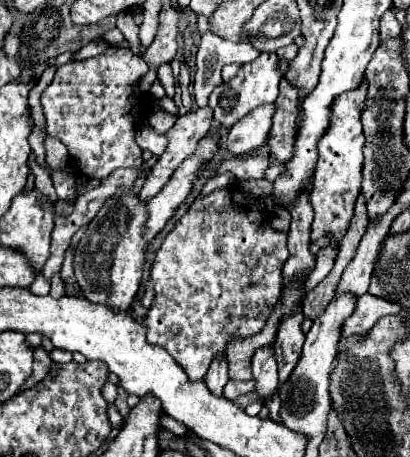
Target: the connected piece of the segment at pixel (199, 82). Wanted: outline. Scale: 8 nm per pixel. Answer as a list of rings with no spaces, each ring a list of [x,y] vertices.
[[[208,30],[202,36],[202,42],[196,54],[196,74],[194,74],[196,106],[208,105],[208,96],[212,94],[214,88],[218,88],[218,84],[222,84],[220,70],[226,64],[232,64],[232,62],[246,64],[250,60],[256,60],[258,54],[260,52],[248,42],[232,44],[232,42],[218,38],[216,34]]]

